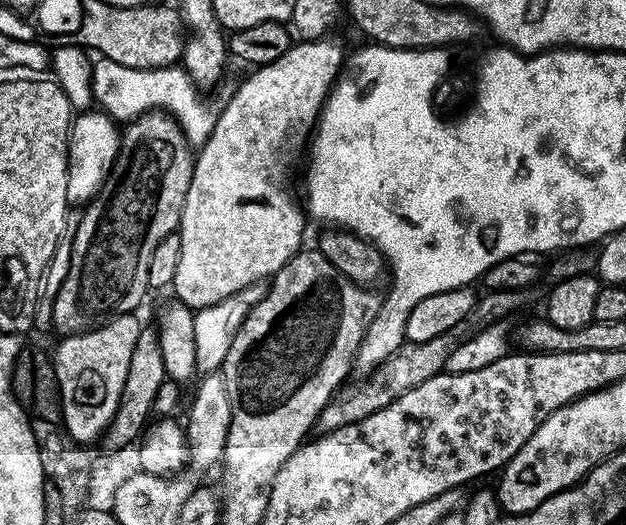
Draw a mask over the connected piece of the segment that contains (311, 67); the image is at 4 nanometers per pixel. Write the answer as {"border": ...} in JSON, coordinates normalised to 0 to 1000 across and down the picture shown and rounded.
{"border":[[[514,72],[510,76],[481,76],[479,80],[463,82],[458,103],[450,103],[447,110],[439,110],[439,118],[406,128],[404,137],[379,170],[372,175],[372,185],[359,198],[359,208],[347,213],[347,230],[331,263],[331,270],[313,291],[308,307],[308,337],[305,354],[299,362],[299,377],[292,385],[292,408],[286,440],[289,444],[289,474],[286,476],[286,509],[280,514],[280,530],[273,543],[273,556],[281,570],[288,571],[302,587],[310,590],[343,583],[356,575],[356,568],[369,568],[369,560],[385,556],[390,549],[403,549],[415,543],[415,533],[428,535],[442,524],[449,512],[463,495],[465,490],[482,478],[484,465],[481,455],[487,450],[489,406],[482,390],[468,383],[468,373],[458,360],[449,352],[449,341],[455,335],[455,295],[468,290],[481,274],[481,265],[495,257],[497,246],[506,234],[506,223],[513,219],[513,210],[519,202],[519,189],[526,185],[526,170],[538,158],[538,147],[543,145],[546,128],[554,112],[554,99],[545,93],[545,84],[534,72]]]}

